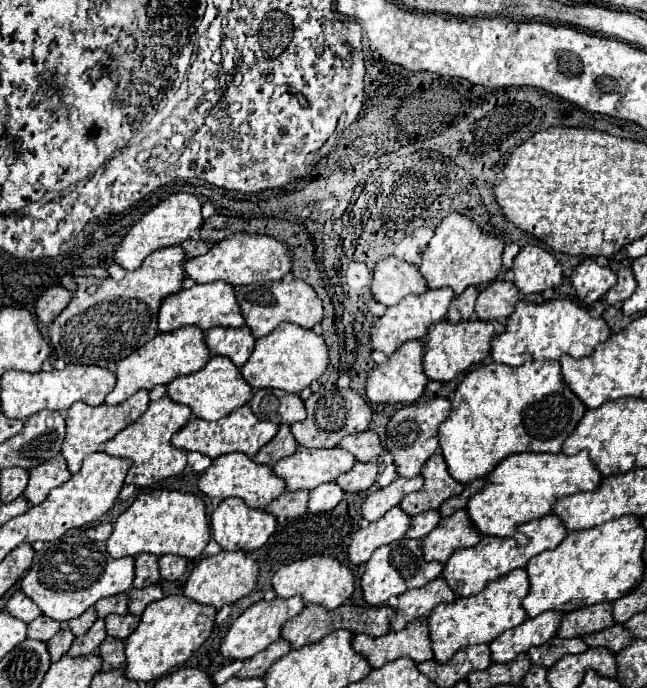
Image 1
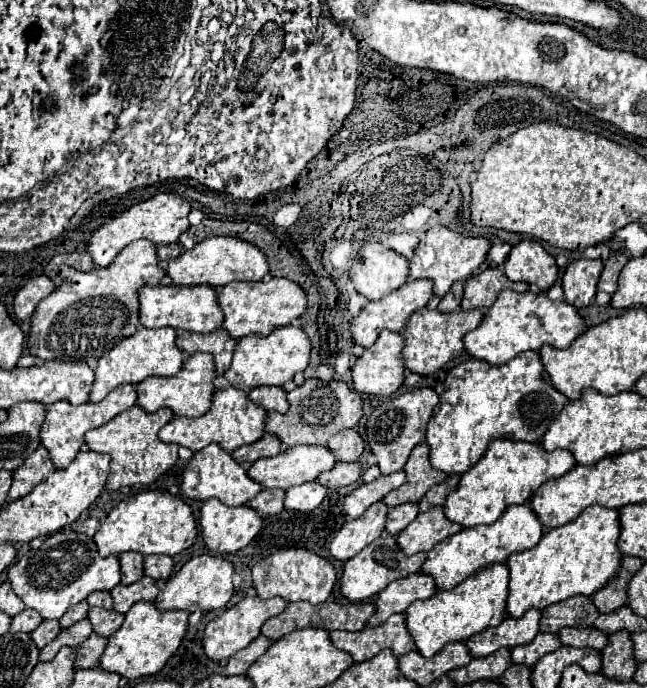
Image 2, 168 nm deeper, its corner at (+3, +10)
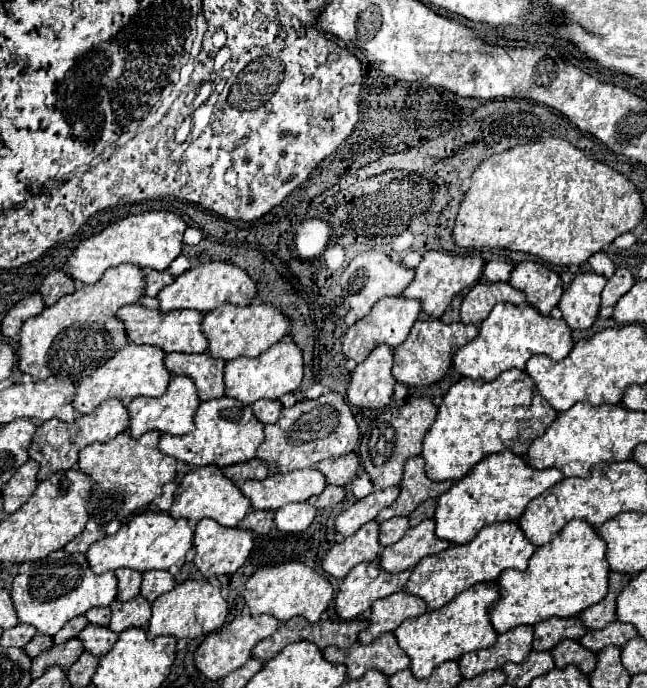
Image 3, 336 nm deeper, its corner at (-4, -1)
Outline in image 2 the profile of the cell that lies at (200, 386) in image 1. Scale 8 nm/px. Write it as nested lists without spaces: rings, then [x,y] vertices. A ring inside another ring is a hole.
[[[198,352],[194,356],[188,356],[186,366],[182,372],[178,372],[176,376],[154,376],[154,378],[146,378],[144,382],[138,384],[138,404],[146,410],[146,412],[156,412],[158,408],[172,408],[176,416],[202,416],[210,410],[212,404],[212,396],[216,392],[216,378],[214,376],[214,360],[210,360],[210,356],[206,356],[206,352]]]

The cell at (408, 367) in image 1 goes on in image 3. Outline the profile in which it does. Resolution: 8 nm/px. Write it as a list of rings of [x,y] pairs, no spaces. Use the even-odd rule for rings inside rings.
[[[389,345],[375,347],[369,357],[351,371],[351,379],[347,385],[347,401],[355,407],[387,407],[393,397],[395,385],[391,367],[393,349]]]

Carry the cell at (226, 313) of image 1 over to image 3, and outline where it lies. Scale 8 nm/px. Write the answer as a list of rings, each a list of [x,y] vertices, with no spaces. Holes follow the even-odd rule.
[[[125,305],[117,311],[117,319],[121,319],[125,327],[125,335],[135,345],[153,345],[161,347],[165,353],[205,353],[207,339],[201,335],[201,319],[199,311],[169,311],[161,313],[157,309],[149,311],[141,305]]]

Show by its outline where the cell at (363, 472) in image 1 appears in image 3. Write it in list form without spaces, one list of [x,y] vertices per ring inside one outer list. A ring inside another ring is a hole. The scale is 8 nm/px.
[[[327,485],[321,495],[317,495],[317,497],[311,499],[311,503],[313,503],[317,509],[327,509],[327,507],[333,507],[333,505],[341,503],[343,497],[345,497],[345,489],[343,489],[343,487]]]

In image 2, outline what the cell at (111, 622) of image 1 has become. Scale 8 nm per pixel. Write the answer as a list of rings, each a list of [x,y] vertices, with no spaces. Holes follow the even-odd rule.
[[[90,608],[88,618],[94,626],[94,632],[100,636],[112,636],[114,632],[118,632],[118,628],[122,626],[124,614],[114,612],[114,610],[104,610],[104,608]]]

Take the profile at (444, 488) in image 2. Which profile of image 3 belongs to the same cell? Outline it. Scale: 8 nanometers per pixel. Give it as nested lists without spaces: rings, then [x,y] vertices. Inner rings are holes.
[[[429,499],[429,501],[421,503],[421,505],[409,515],[409,523],[411,523],[411,527],[417,525],[417,523],[421,523],[423,519],[433,519],[435,507],[437,507],[437,499]]]

